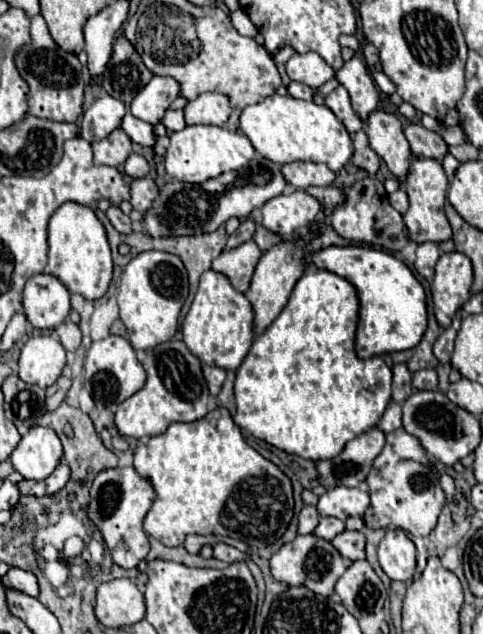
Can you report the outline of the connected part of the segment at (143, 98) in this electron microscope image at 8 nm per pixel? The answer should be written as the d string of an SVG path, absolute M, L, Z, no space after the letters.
M152 77L152 81L134 97L130 111L134 117L156 125L164 117L166 107L178 97L180 85L172 77Z

